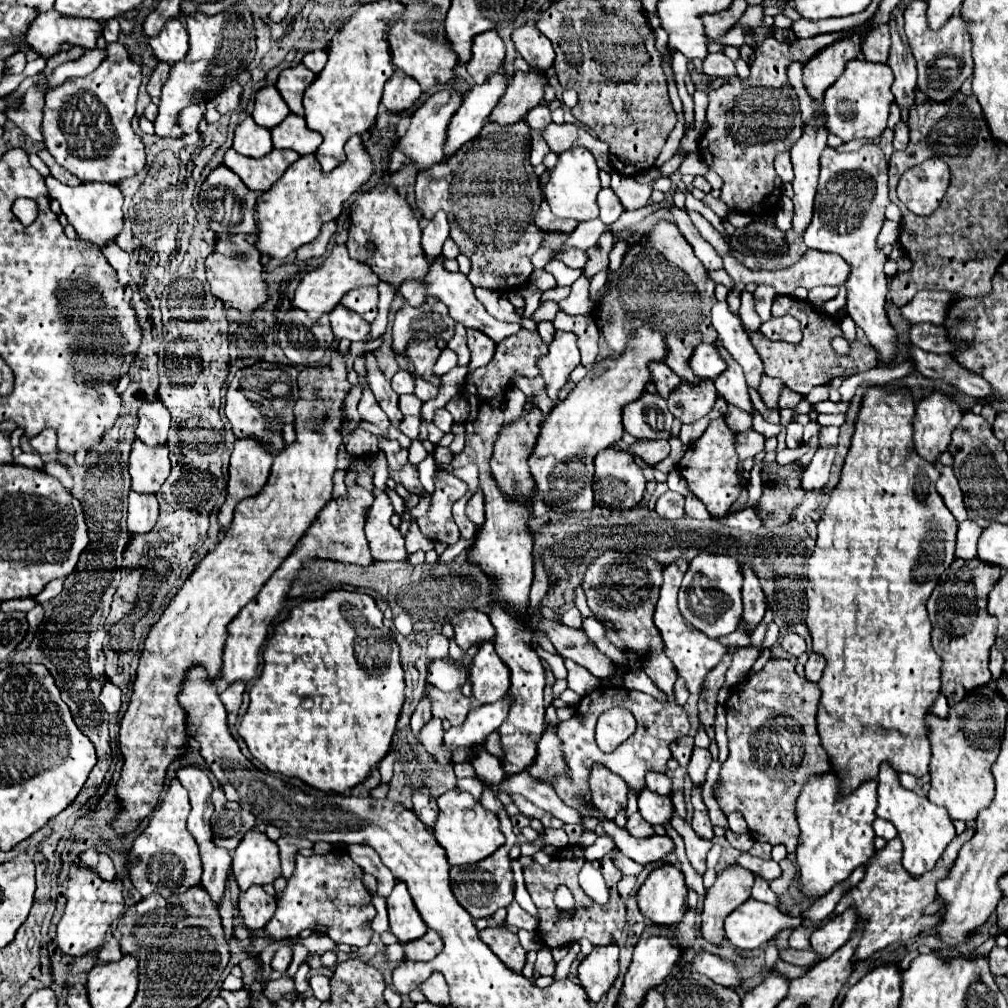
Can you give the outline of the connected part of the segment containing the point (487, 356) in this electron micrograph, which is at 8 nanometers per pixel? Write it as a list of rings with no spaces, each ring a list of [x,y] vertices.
[[[467,329],[467,339],[469,339],[469,351],[471,351],[469,371],[477,367],[485,367],[493,359],[495,341],[489,341],[489,337],[485,337],[485,333],[477,333],[477,329]]]

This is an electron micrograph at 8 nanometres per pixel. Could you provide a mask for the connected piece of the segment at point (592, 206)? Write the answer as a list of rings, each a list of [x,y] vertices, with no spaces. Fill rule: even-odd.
[[[577,147],[559,155],[559,161],[545,187],[545,197],[551,205],[551,211],[557,217],[573,217],[575,221],[591,221],[599,213],[599,207],[595,203],[599,189],[601,189],[601,181],[599,181],[599,169],[597,169],[595,157],[589,153],[589,149]]]

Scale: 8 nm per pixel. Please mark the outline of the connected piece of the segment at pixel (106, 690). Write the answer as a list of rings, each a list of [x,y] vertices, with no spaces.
[[[107,681],[101,691],[101,703],[107,713],[117,713],[121,709],[121,689]]]

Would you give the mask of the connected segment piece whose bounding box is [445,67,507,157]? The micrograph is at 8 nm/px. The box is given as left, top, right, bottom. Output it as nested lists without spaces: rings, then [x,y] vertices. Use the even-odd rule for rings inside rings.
[[[503,67],[493,77],[489,77],[489,81],[473,85],[473,89],[467,93],[465,101],[461,103],[461,107],[457,109],[447,127],[445,157],[453,155],[461,145],[479,135],[489,113],[493,111],[505,89],[507,89],[507,73]]]

